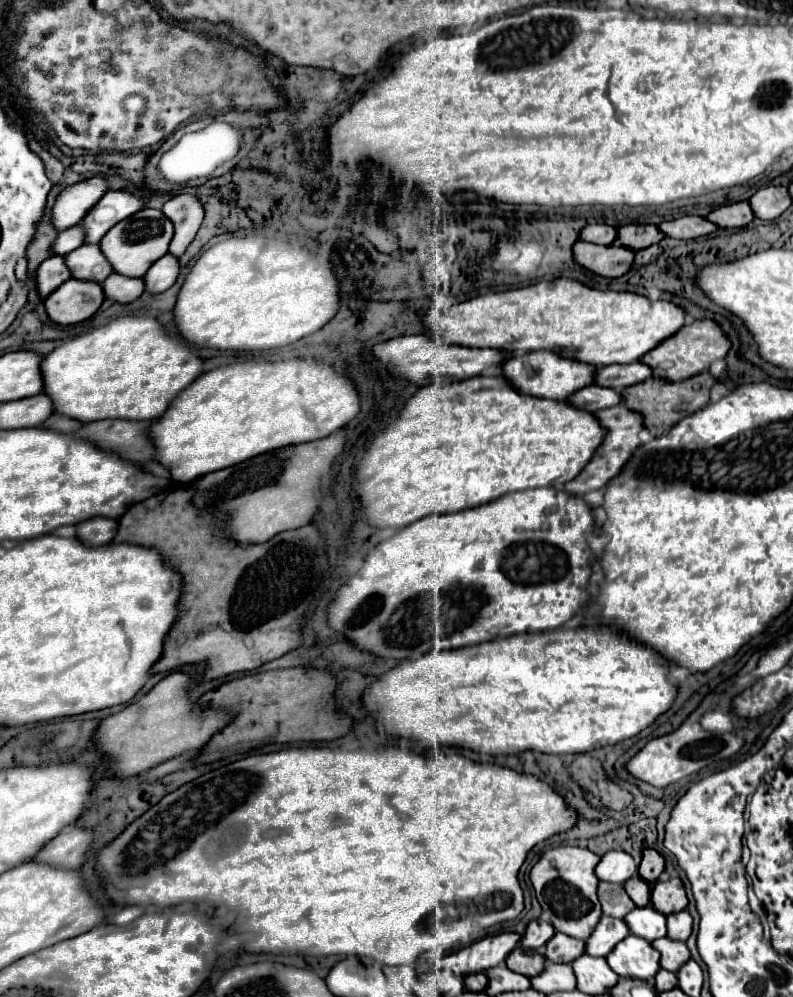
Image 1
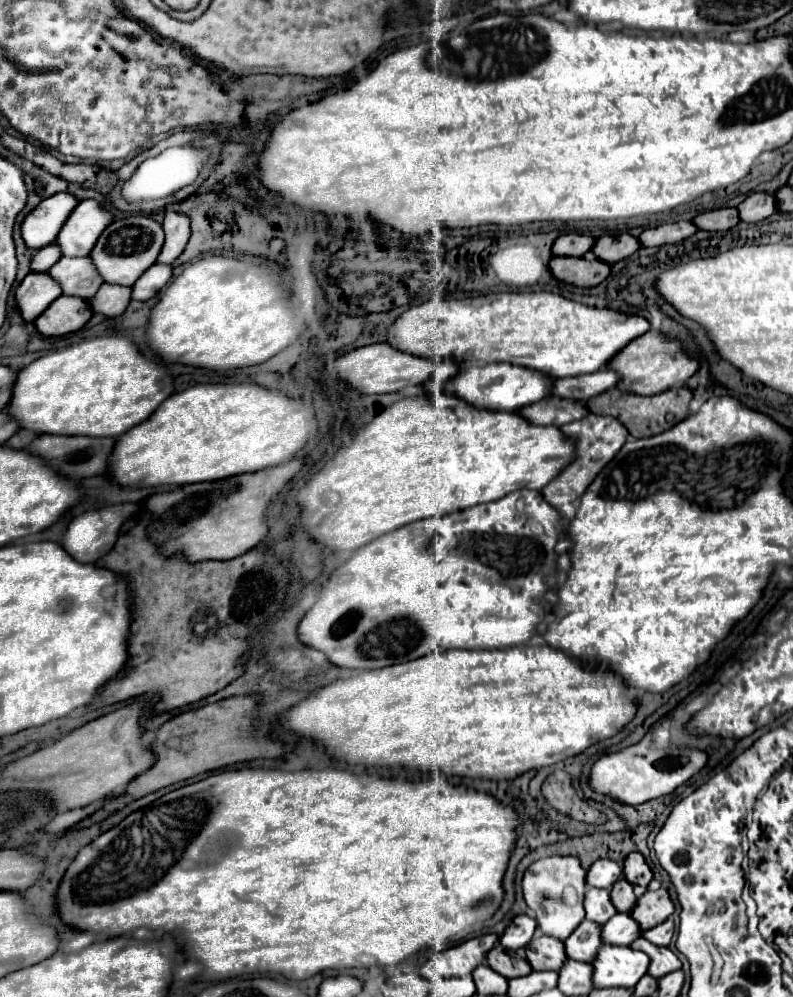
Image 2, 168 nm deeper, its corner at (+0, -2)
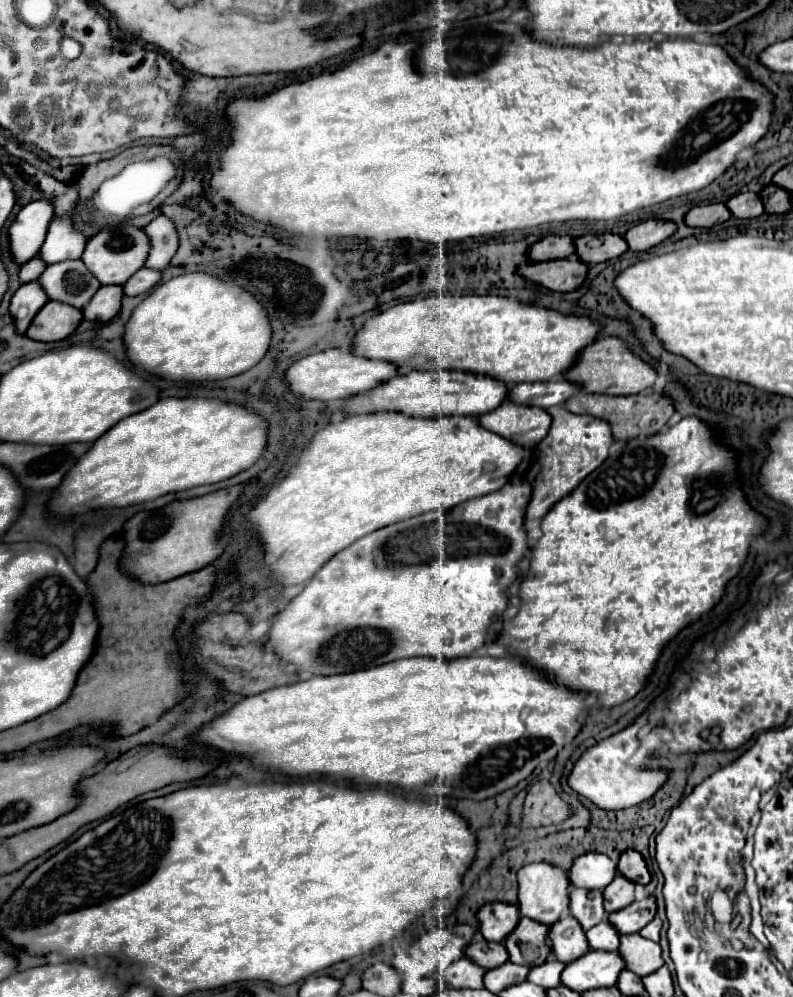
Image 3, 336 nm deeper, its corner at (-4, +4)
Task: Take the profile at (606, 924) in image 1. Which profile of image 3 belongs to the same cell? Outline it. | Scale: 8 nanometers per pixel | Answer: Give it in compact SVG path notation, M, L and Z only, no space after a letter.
M564 913L554 925L550 925L550 933L546 937L550 937L552 955L562 963L570 963L588 951L586 935L570 913Z

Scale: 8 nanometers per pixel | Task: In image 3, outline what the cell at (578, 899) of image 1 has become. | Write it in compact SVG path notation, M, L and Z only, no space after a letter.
M532 863L518 871L518 913L542 925L552 925L568 911L568 873L548 863Z

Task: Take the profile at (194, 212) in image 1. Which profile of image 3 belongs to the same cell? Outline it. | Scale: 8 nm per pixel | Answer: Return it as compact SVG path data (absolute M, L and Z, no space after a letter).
M158 215L152 223L144 227L144 233L148 233L150 237L150 253L144 267L158 271L166 269L178 249L178 235L172 221L164 215Z

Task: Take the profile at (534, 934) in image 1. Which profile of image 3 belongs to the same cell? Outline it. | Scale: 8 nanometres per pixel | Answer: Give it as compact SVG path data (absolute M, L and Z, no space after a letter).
M484 903L478 911L478 933L486 939L486 941L504 941L508 933L514 931L514 927L518 925L518 907L516 905L508 905L508 903Z

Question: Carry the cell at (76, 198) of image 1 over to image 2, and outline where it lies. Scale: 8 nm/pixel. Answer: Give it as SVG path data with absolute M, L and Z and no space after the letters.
M56 193L44 199L22 223L22 237L26 245L30 249L42 249L54 243L62 223L66 223L66 215L70 215L76 205L78 199L72 193Z

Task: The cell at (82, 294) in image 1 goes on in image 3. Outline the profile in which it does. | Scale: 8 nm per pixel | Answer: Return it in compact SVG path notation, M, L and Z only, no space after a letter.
M48 301L32 319L26 335L30 339L46 341L46 343L62 341L70 333L74 333L80 321L82 321L82 311L72 309L70 305L58 301Z

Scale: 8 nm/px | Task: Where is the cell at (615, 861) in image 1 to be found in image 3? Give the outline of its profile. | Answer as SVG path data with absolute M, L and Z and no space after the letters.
M586 853L572 861L570 885L582 889L604 889L616 877L616 863L600 853Z

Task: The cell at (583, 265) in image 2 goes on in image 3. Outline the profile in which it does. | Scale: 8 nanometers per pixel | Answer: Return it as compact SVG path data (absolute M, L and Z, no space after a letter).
M556 259L544 263L522 263L518 275L538 283L550 291L568 293L582 285L586 279L586 265L578 259Z

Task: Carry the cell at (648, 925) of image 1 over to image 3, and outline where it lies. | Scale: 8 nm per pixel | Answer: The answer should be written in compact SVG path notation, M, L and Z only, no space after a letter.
M602 921L586 931L586 941L596 951L618 951L620 933L608 921Z

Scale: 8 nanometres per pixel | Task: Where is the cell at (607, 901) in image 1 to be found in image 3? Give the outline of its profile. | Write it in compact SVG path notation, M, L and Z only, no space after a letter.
M572 889L570 891L570 913L582 925L584 931L604 921L606 911L602 907L602 891Z

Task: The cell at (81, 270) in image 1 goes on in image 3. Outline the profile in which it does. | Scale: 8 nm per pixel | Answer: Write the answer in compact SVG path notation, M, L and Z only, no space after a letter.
M80 259L48 265L38 277L38 283L42 285L50 301L60 301L76 309L88 305L88 301L100 287L98 279L86 269Z

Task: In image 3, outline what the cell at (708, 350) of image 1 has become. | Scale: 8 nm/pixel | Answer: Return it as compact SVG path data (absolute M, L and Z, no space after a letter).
M598 337L574 361L574 365L562 375L576 385L582 385L582 391L604 393L604 395L638 395L648 391L654 385L656 371L642 363L634 353L628 351L626 343L618 337Z

